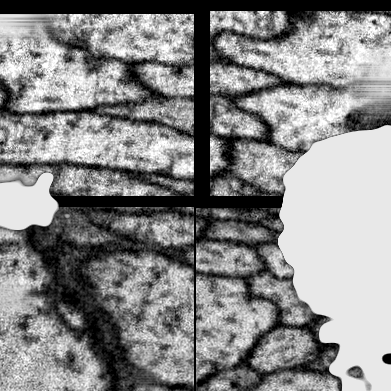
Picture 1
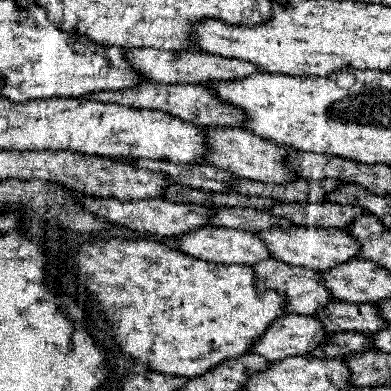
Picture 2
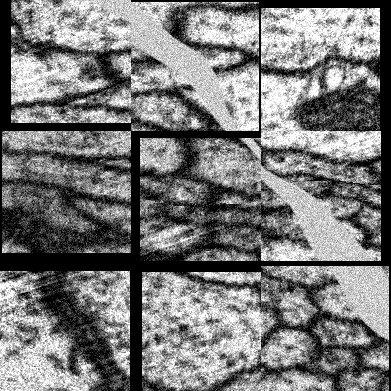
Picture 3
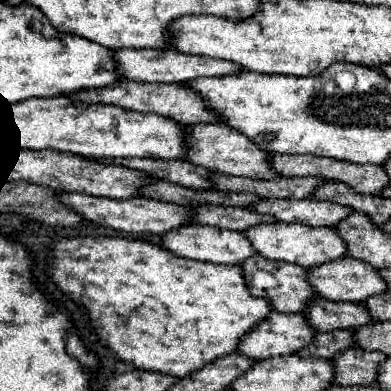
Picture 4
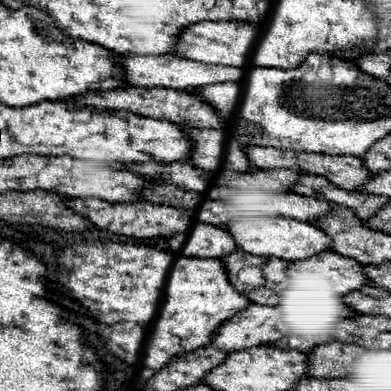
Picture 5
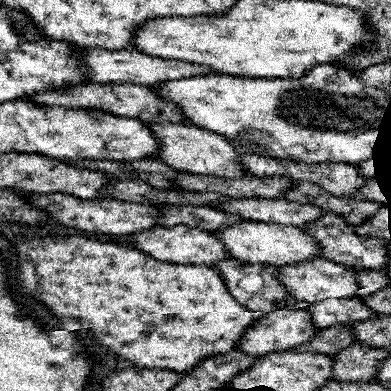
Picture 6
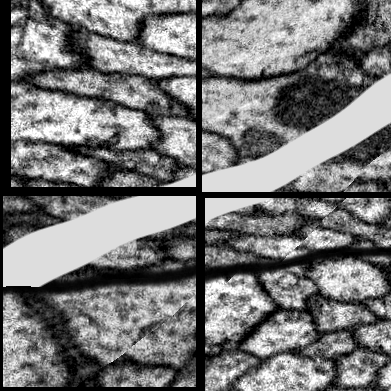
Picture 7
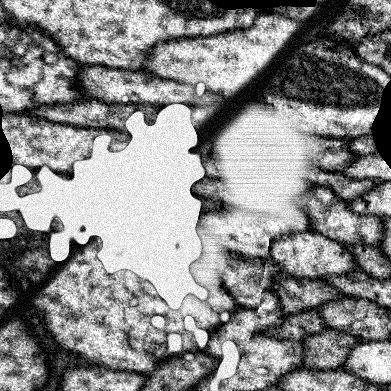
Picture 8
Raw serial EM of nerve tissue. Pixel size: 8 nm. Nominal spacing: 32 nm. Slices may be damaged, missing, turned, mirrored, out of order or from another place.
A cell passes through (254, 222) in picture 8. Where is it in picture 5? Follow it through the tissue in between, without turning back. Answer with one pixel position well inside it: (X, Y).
(285, 240)

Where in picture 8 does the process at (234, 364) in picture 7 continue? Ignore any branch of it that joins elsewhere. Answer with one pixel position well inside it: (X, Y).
(182, 375)

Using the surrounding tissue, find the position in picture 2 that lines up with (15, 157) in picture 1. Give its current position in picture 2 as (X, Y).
(17, 144)

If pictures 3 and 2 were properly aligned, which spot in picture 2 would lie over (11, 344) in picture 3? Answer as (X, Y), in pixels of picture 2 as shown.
(5, 329)

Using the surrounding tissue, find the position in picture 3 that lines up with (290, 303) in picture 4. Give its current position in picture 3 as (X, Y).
(290, 317)

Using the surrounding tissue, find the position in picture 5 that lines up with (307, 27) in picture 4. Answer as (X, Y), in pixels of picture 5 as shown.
(286, 19)

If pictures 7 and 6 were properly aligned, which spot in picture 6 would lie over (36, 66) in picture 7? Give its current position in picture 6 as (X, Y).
(29, 86)

